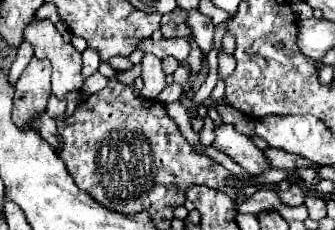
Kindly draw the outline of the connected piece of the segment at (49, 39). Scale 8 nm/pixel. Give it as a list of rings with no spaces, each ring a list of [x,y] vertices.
[[[32,18],[24,28],[24,40],[32,44],[36,58],[48,58],[52,62],[52,92],[58,98],[82,88],[82,54],[64,42],[48,18]]]

